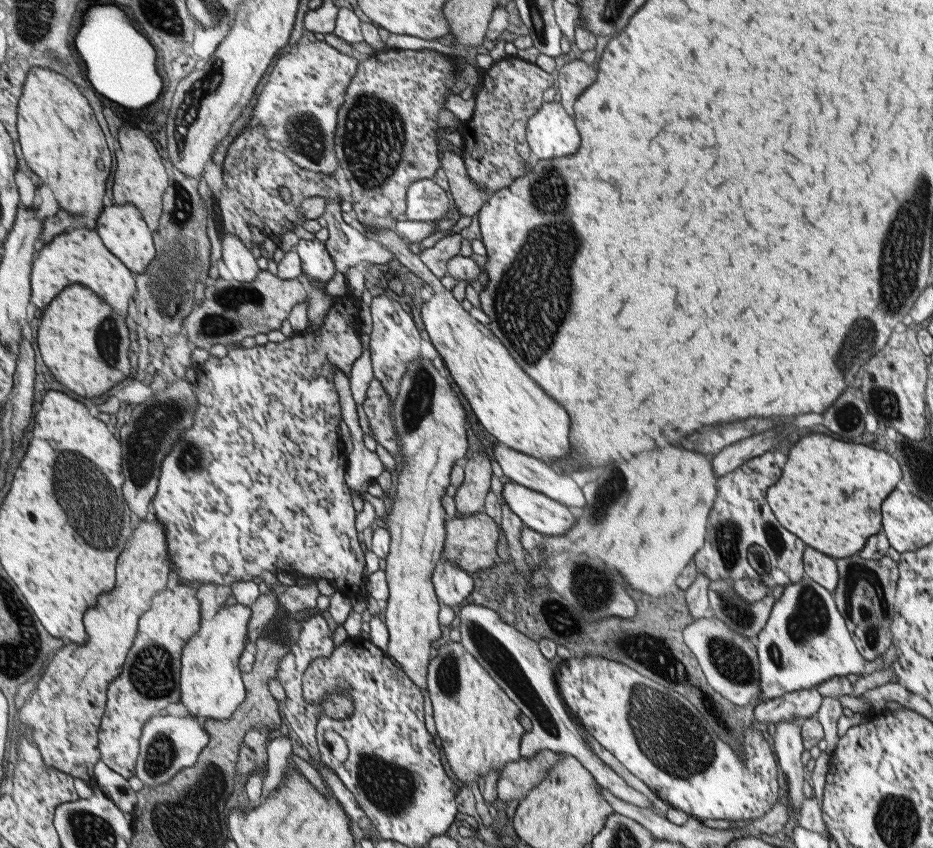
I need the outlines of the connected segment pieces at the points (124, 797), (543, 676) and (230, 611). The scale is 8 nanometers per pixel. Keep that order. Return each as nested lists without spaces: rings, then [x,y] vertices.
[[[103,760],[96,766],[96,778],[96,783],[124,812],[135,812],[140,802],[139,792],[132,788],[128,778],[112,770]]]
[[[466,605],[460,611],[460,633],[462,647],[474,656],[484,670],[503,687],[503,691],[519,705],[524,716],[531,720],[531,729],[525,731],[520,739],[520,755],[524,759],[534,757],[539,750],[551,750],[559,754],[570,754],[591,771],[602,788],[612,792],[624,802],[640,808],[651,808],[644,794],[632,788],[617,773],[608,767],[585,742],[581,725],[573,721],[555,679],[554,665],[542,655],[538,642],[503,622],[491,608],[480,605]]]
[[[223,605],[218,616],[203,617],[203,628],[184,649],[183,656],[183,704],[190,713],[206,719],[231,719],[247,702],[250,690],[241,669],[241,658],[249,642],[249,625],[253,607]]]

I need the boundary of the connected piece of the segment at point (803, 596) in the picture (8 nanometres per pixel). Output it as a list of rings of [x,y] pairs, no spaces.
[[[807,574],[800,582],[784,586],[784,593],[772,607],[766,627],[753,640],[759,658],[761,700],[768,701],[788,692],[822,686],[835,676],[866,676],[879,667],[858,652],[845,624],[836,610],[834,596]]]

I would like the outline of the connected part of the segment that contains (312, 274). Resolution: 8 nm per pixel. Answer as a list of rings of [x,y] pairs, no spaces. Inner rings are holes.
[[[302,239],[297,250],[303,258],[304,279],[322,284],[328,284],[334,280],[339,270],[326,242],[319,239]]]

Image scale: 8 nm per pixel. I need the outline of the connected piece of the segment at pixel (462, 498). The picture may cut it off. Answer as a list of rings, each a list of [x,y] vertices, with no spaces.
[[[478,452],[472,454],[463,469],[465,477],[456,492],[455,506],[459,516],[468,517],[484,512],[484,499],[491,492],[492,469],[489,457]]]

